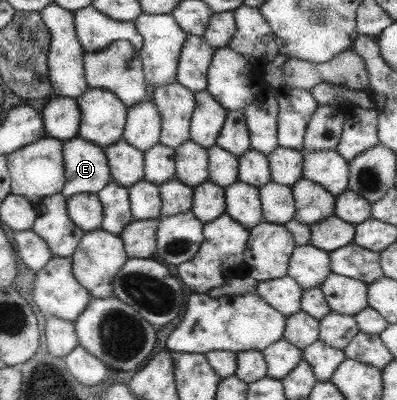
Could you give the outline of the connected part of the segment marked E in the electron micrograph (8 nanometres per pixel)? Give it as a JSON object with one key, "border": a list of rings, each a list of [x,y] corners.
{"border":[[[76,136],[61,143],[65,183],[64,198],[75,194],[96,194],[111,178],[103,147]]]}

